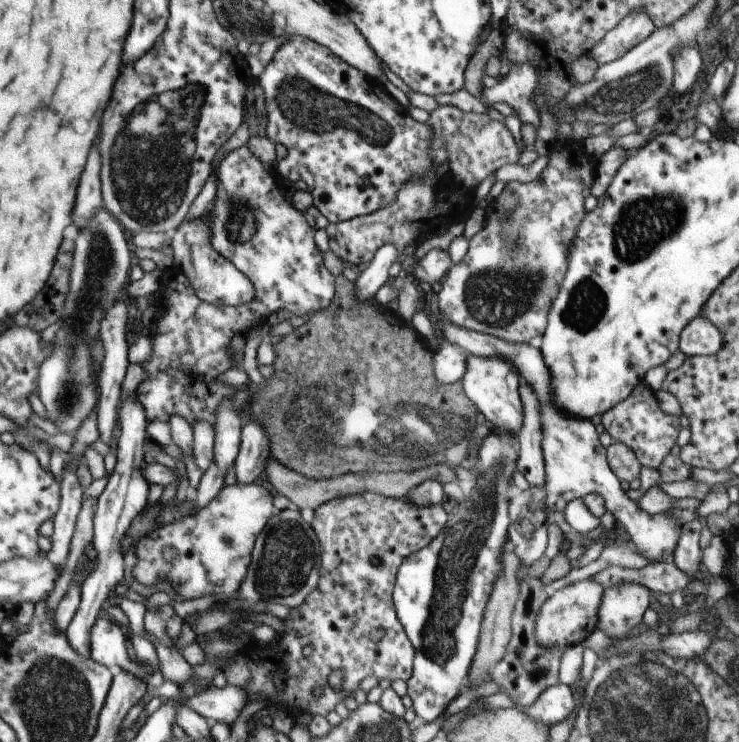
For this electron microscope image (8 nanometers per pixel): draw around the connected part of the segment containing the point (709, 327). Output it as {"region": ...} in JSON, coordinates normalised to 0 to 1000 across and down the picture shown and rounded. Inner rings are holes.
{"region":[[[942,426],[924,441],[920,453],[920,473],[930,481],[940,478],[966,478],[978,462],[978,453],[968,438],[951,426]]]}

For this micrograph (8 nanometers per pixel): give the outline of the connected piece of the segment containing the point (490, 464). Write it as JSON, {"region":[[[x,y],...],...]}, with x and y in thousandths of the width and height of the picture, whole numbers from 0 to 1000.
{"region":[[[666,578],[647,605],[645,639],[635,667],[620,677],[616,690],[610,690],[602,714],[570,743],[551,748],[539,764],[532,792],[533,823],[560,872],[559,904],[549,916],[549,935],[558,946],[562,964],[578,974],[593,969],[605,949],[620,937],[621,925],[627,922],[629,911],[635,911],[636,895],[645,880],[652,833],[668,784],[679,772],[681,739],[693,709],[686,698],[686,660],[702,606],[698,585],[696,588],[681,578]]]}

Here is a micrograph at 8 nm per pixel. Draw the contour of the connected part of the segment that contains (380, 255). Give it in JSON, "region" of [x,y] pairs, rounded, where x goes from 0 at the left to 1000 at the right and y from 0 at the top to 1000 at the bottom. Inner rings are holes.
{"region":[[[520,329],[512,334],[510,342],[497,356],[497,361],[484,367],[479,383],[480,399],[483,399],[486,408],[506,402],[506,396],[525,376],[524,361],[535,353],[537,344],[539,337],[532,330]]]}

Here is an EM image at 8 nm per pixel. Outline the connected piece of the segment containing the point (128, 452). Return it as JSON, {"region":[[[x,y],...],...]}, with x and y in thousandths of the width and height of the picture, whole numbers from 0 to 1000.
{"region":[[[184,526],[166,542],[162,553],[164,585],[158,598],[158,623],[146,651],[133,671],[130,682],[129,725],[126,739],[131,744],[131,760],[110,787],[111,810],[101,833],[95,838],[91,860],[96,871],[110,883],[124,887],[124,846],[131,834],[139,829],[142,809],[156,799],[158,787],[169,779],[169,757],[166,757],[165,725],[179,710],[180,702],[188,695],[202,677],[204,651],[195,640],[196,590],[199,586],[200,563],[196,549],[189,543]]]}

